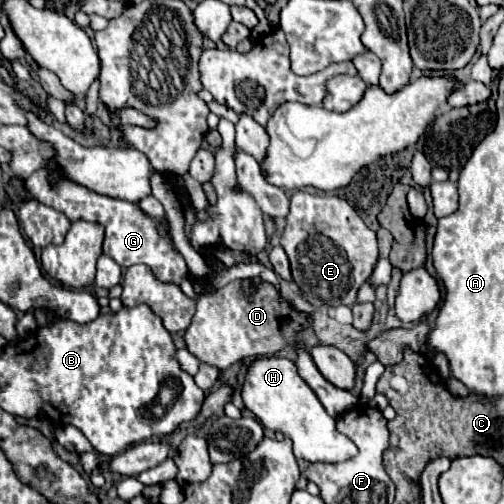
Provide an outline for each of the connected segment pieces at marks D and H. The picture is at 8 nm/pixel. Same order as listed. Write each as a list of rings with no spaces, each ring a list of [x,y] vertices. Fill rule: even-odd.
[[[189,278],[181,282],[181,290],[197,301],[197,313],[185,333],[187,349],[203,363],[217,369],[227,369],[229,365],[259,355],[275,355],[277,351],[293,345],[297,333],[309,327],[309,315],[297,311],[275,285],[261,281],[253,285],[249,279],[231,281],[227,287],[217,289],[213,295],[197,295]],[[285,323],[291,325],[291,333],[285,333]]]
[[[259,357],[245,373],[241,397],[245,407],[273,431],[283,431],[293,441],[295,457],[305,461],[339,463],[357,455],[355,443],[335,429],[335,419],[327,415],[313,389],[297,373],[297,365],[285,357]]]

